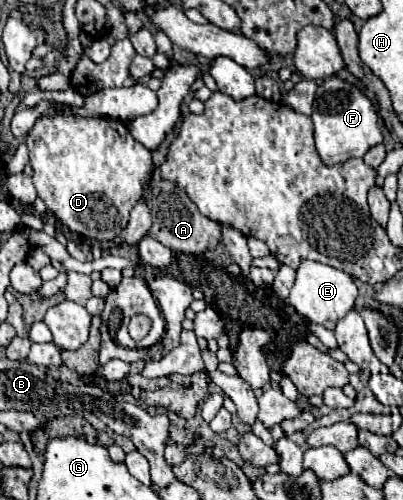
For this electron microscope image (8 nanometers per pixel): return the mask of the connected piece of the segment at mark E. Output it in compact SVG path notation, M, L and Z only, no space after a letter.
M301 259L301 265L297 267L297 277L291 287L287 303L291 307L295 307L297 313L305 315L309 321L323 325L327 329L333 329L337 325L337 321L343 319L353 309L355 297L357 297L357 287L347 273L343 273L335 267L317 263L317 261Z

